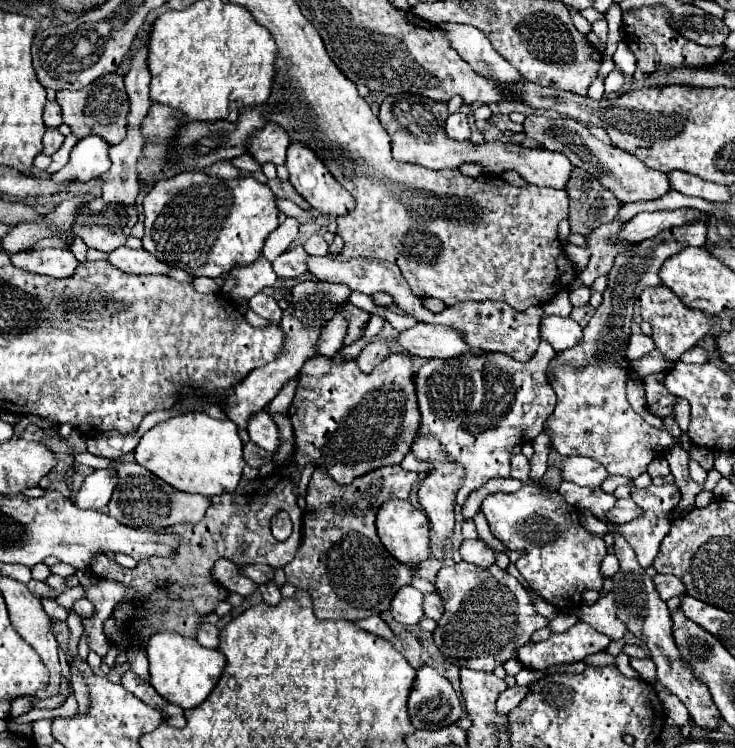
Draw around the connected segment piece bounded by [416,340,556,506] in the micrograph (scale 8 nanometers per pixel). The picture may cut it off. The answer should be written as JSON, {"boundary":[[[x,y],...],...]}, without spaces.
{"boundary":[[[546,340],[540,342],[530,362],[522,364],[506,354],[486,354],[486,408],[484,408],[484,368],[470,368],[468,358],[458,364],[430,360],[416,374],[416,394],[422,414],[420,436],[436,436],[442,452],[462,464],[464,476],[456,492],[456,504],[464,506],[470,492],[492,478],[510,478],[510,456],[518,454],[544,428],[544,420],[556,406],[556,394],[546,380],[546,368],[556,350]]]}

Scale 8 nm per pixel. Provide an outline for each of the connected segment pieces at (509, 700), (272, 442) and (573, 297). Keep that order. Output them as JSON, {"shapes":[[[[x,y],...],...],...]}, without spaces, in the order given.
{"shapes":[[[[514,686],[510,690],[504,690],[496,702],[496,708],[498,708],[498,714],[508,714],[512,708],[516,708],[520,704],[520,700],[526,696],[528,688],[520,688],[520,686]]],[[[258,412],[250,422],[248,422],[248,434],[250,440],[258,446],[262,446],[264,450],[276,452],[280,446],[280,436],[278,436],[278,426],[272,420],[272,416],[268,412]]],[[[578,286],[576,290],[570,290],[570,302],[576,308],[584,308],[588,306],[590,300],[590,288],[588,286]]]]}

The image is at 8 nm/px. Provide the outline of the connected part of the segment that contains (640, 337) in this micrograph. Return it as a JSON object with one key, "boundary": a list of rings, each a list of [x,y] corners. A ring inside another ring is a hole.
{"boundary":[[[632,334],[630,340],[628,340],[628,346],[624,350],[624,356],[628,360],[636,360],[636,358],[642,358],[646,354],[650,354],[654,350],[654,342],[650,336],[644,336],[644,334]]]}

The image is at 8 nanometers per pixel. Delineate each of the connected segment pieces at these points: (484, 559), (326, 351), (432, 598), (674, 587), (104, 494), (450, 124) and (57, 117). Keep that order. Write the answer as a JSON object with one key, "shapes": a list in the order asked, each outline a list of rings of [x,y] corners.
{"shapes":[[[[464,540],[460,546],[460,556],[464,562],[488,568],[490,564],[494,564],[494,552],[492,548],[488,548],[482,540]]],[[[336,314],[324,328],[322,328],[322,338],[316,344],[318,354],[322,356],[334,356],[344,344],[344,336],[348,330],[348,320],[342,314]]],[[[426,594],[424,596],[424,614],[438,622],[442,618],[442,612],[444,612],[442,598],[438,594]]],[[[656,574],[654,584],[656,584],[656,590],[662,600],[670,600],[672,596],[678,596],[684,592],[682,580],[678,580],[676,576],[670,576],[670,574]]],[[[106,468],[106,470],[94,470],[92,474],[86,476],[82,488],[76,492],[74,498],[70,498],[78,508],[90,508],[90,510],[102,510],[110,496],[112,490],[118,482],[116,470]]],[[[462,112],[450,114],[446,120],[446,134],[454,140],[468,140],[470,138],[470,126],[468,126],[468,118]]],[[[56,100],[46,102],[46,106],[44,106],[44,122],[46,122],[46,126],[52,126],[52,128],[58,128],[62,124],[60,104]]]]}

